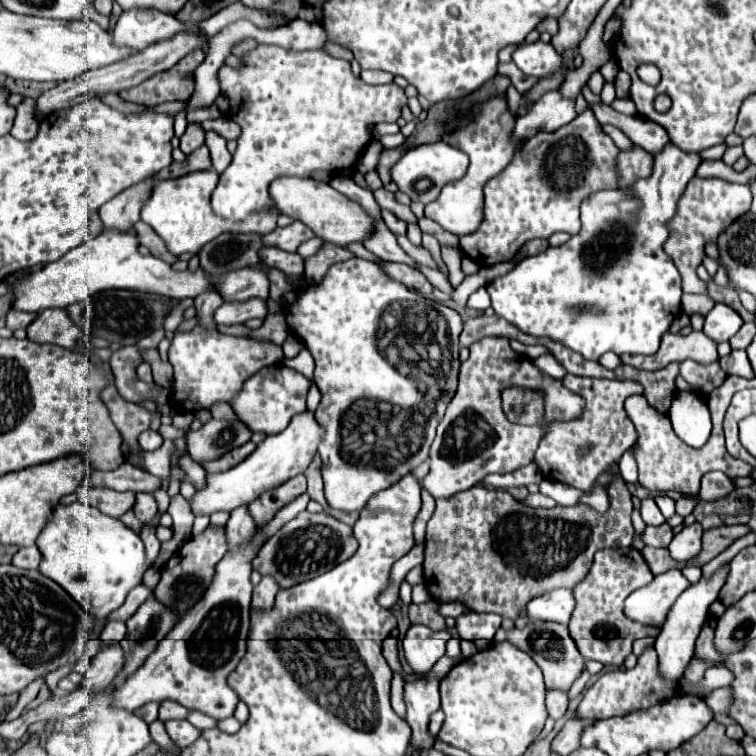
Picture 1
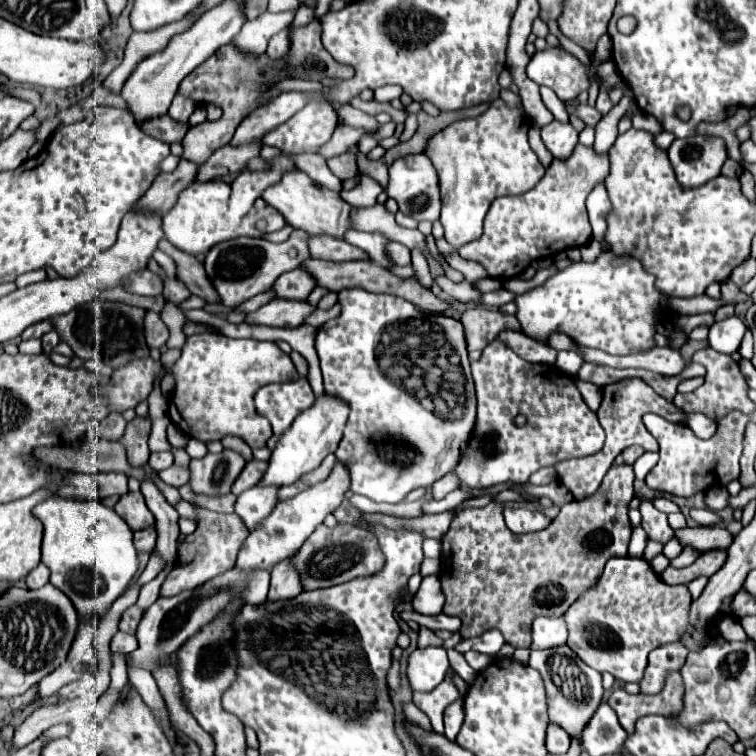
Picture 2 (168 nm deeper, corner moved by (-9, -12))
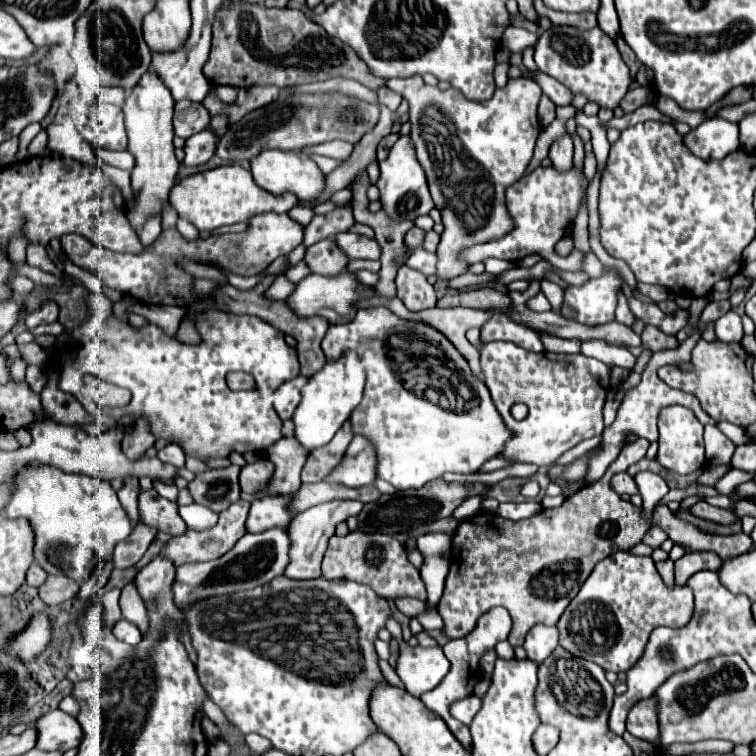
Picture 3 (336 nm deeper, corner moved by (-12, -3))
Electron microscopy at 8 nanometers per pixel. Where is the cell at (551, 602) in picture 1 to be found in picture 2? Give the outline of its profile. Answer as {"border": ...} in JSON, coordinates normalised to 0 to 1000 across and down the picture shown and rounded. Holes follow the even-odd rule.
{"border":[[[708,817],[705,820],[705,860],[721,860],[750,849],[750,825],[745,817]]]}

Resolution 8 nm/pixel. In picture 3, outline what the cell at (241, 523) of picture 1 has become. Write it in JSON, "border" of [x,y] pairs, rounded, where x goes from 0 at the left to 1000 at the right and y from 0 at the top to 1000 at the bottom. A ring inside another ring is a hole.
{"border":[[[370,581],[360,591],[352,594],[352,604],[365,615],[360,639],[347,652],[328,653],[319,651],[317,656],[325,663],[349,655],[384,655],[397,647],[397,623],[405,612],[405,604],[413,594],[399,591],[392,581]]]}

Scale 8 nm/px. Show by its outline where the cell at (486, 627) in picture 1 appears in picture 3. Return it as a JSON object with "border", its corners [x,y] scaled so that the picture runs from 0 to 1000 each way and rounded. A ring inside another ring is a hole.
{"border":[[[653,803],[651,808],[640,811],[640,813],[632,819],[632,827],[630,827],[630,832],[627,832],[624,837],[619,837],[619,840],[611,843],[611,845],[598,845],[598,848],[593,848],[593,851],[585,856],[585,858],[587,858],[587,866],[590,866],[590,869],[595,872],[595,877],[598,877],[598,885],[595,885],[595,890],[585,898],[585,903],[582,903],[577,911],[571,911],[571,914],[566,914],[566,917],[558,919],[561,933],[563,933],[569,940],[579,943],[579,946],[590,954],[590,959],[593,959],[595,967],[598,967],[598,972],[611,983],[611,988],[614,988],[619,996],[624,996],[622,964],[619,964],[614,956],[603,954],[603,951],[595,946],[595,933],[598,933],[601,927],[614,925],[614,922],[622,922],[622,919],[627,917],[627,906],[632,903],[632,896],[635,896],[635,880],[632,880],[635,869],[638,869],[643,861],[653,858],[653,853],[656,853],[659,848],[667,848],[667,845],[672,843],[672,837],[675,837],[675,829],[677,829],[677,819],[675,819],[675,813],[672,813],[672,808],[669,808],[667,803]]]}

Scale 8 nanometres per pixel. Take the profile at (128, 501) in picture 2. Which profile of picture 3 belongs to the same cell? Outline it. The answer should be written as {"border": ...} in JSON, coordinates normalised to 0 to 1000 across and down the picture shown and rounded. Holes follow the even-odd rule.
{"border":[[[204,647],[188,649],[183,663],[185,663],[185,684],[193,694],[230,710],[241,708],[249,700],[241,684],[235,681],[235,668],[230,663],[212,657]]]}

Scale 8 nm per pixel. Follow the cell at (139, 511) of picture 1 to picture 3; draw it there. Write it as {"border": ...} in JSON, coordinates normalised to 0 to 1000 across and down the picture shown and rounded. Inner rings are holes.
{"border":[[[183,694],[169,713],[164,713],[164,718],[153,721],[153,731],[151,731],[151,750],[175,750],[177,745],[185,742],[185,737],[193,731],[196,721],[201,718],[206,708],[206,700],[196,697],[196,694]]]}

